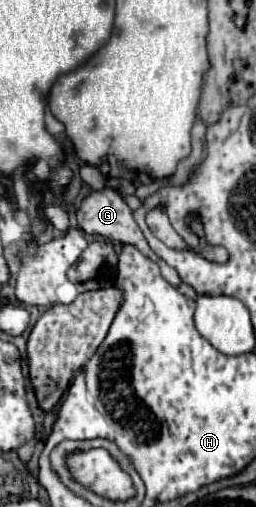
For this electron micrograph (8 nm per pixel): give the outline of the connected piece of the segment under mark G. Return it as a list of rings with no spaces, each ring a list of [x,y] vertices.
[[[104,188],[104,190],[92,192],[88,198],[82,200],[82,206],[78,208],[78,226],[80,226],[86,234],[94,234],[94,236],[102,236],[102,238],[106,238],[106,240],[116,240],[116,242],[126,242],[126,244],[136,246],[146,258],[150,258],[152,262],[156,262],[156,264],[160,266],[164,280],[168,280],[172,286],[178,286],[178,284],[182,282],[180,276],[178,276],[178,272],[176,272],[172,266],[168,266],[160,256],[156,256],[156,254],[152,252],[152,248],[148,246],[148,242],[146,242],[146,238],[144,238],[142,230],[138,228],[138,224],[136,224],[136,220],[134,220],[132,214],[134,214],[134,212],[128,208],[128,204],[124,202],[124,198],[120,196],[118,190],[114,190],[114,188]]]

